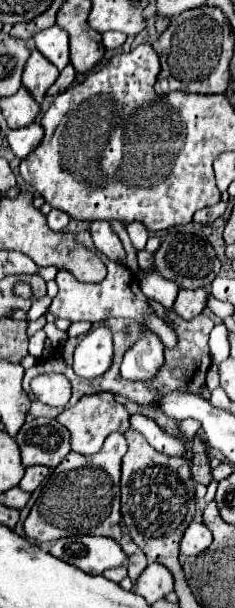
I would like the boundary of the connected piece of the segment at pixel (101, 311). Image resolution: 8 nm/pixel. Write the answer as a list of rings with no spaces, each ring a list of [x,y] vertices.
[[[101,254],[101,260],[107,266],[107,278],[99,284],[87,284],[87,282],[79,282],[75,280],[73,274],[69,274],[67,270],[61,270],[57,274],[57,286],[59,286],[59,294],[53,298],[51,304],[51,312],[57,318],[67,318],[71,322],[81,322],[81,320],[105,320],[111,316],[119,316],[119,318],[135,318],[139,320],[143,326],[143,316],[145,314],[153,314],[151,306],[147,304],[147,298],[143,296],[143,292],[139,290],[139,282],[137,278],[127,270],[125,264],[113,262],[109,258],[105,258]]]

